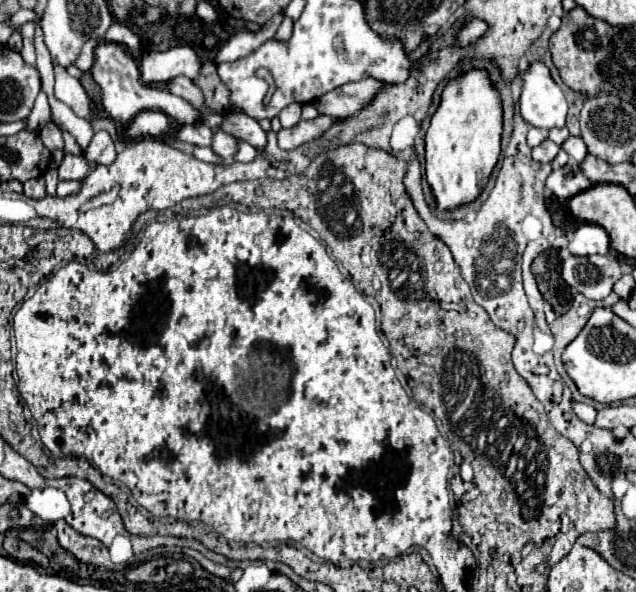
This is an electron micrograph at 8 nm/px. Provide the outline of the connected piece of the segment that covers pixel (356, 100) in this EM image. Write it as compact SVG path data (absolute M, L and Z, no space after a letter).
M367 77L365 81L357 81L357 83L349 83L339 89L333 89L333 93L321 95L311 105L321 115L329 115L333 119L345 119L357 113L361 105L369 105L369 97L373 97L373 93L381 89L381 85L383 85L381 81L373 81L373 77Z

